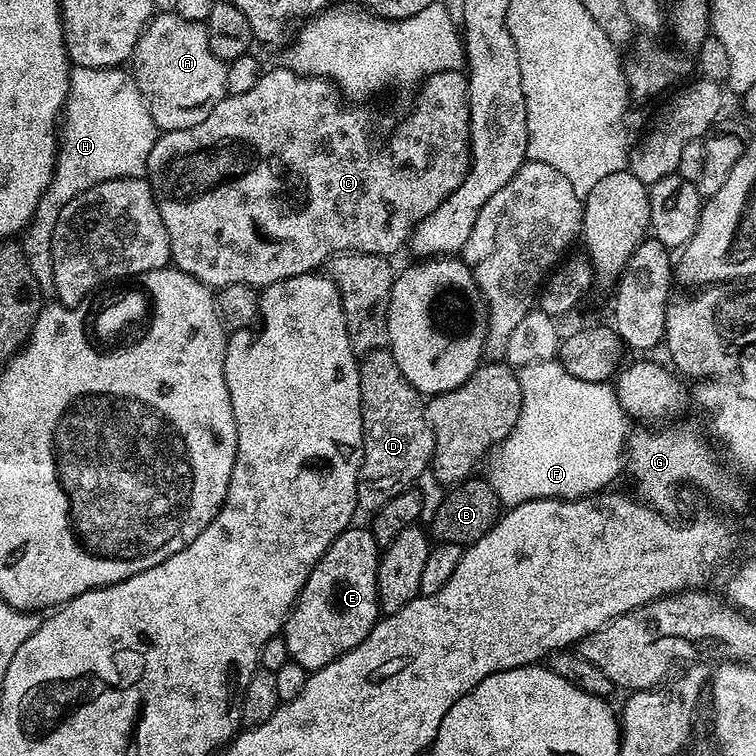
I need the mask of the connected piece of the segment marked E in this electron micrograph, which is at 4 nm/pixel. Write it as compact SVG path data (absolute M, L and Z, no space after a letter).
M350 526L338 537L331 546L324 552L324 557L312 568L312 573L308 575L307 582L304 583L304 589L300 595L296 597L296 603L291 612L288 613L288 619L282 629L282 635L286 646L288 647L289 657L295 663L301 664L302 667L315 670L317 668L325 668L330 662L334 662L340 656L346 655L350 650L354 650L364 639L372 632L372 627L376 625L377 620L381 619L382 609L380 607L380 591L378 590L378 566L382 559L381 549L373 538L371 531L367 527L356 528L357 526Z

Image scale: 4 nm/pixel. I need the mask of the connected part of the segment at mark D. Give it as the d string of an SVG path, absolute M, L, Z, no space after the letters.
M379 348L378 350L368 353L367 356L359 361L358 367L360 369L360 413L362 414L362 430L364 431L364 460L360 463L360 473L358 474L358 482L356 483L356 502L363 511L365 508L368 514L374 514L382 506L386 506L386 502L390 502L390 498L409 491L409 489L415 485L412 483L414 483L424 471L426 473L429 471L436 438L432 434L432 427L428 425L426 404L422 399L421 393L417 392L416 387L403 376L402 370L398 368L398 363L395 361L395 358L392 357L392 353L388 348Z

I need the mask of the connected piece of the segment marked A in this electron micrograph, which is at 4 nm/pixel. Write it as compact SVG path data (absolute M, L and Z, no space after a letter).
M175 10L157 11L148 21L136 43L135 64L138 90L156 119L157 129L164 132L198 126L228 90L228 66L212 53L207 27L199 20L187 20Z

